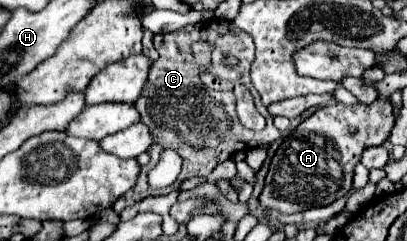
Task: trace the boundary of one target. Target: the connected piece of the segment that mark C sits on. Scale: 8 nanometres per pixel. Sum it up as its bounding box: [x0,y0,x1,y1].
[112,19,280,213]

